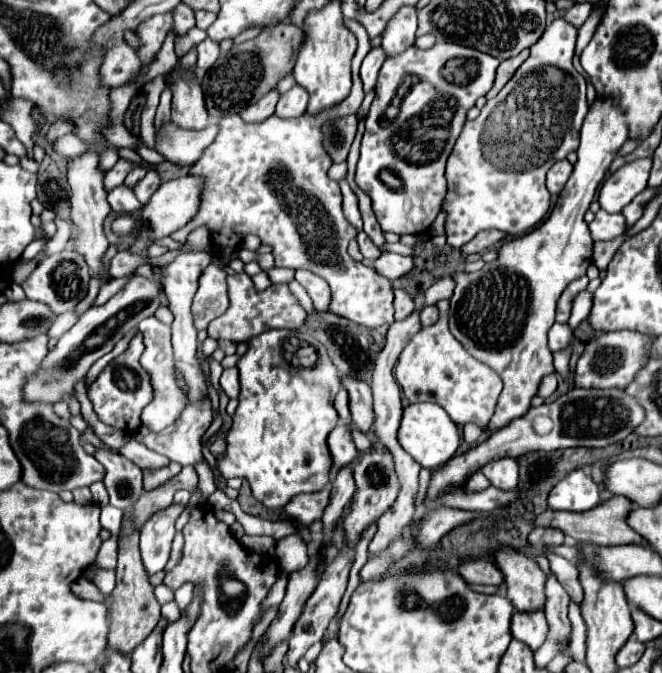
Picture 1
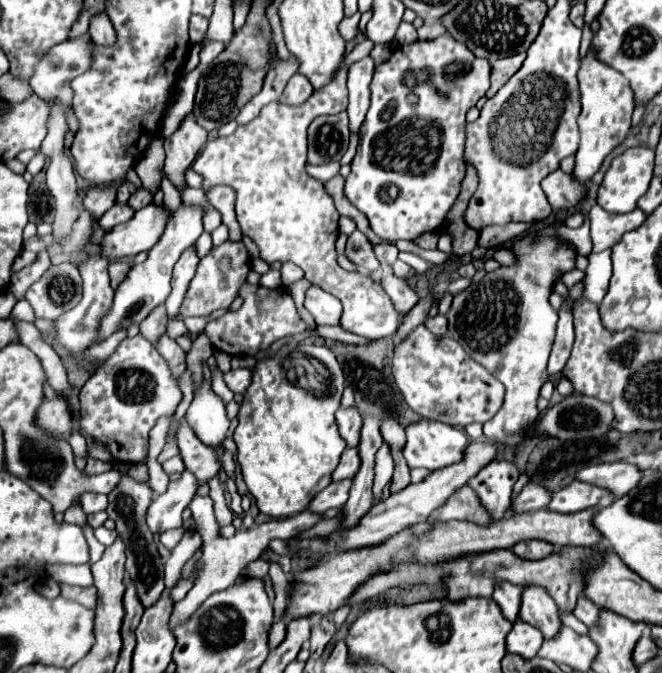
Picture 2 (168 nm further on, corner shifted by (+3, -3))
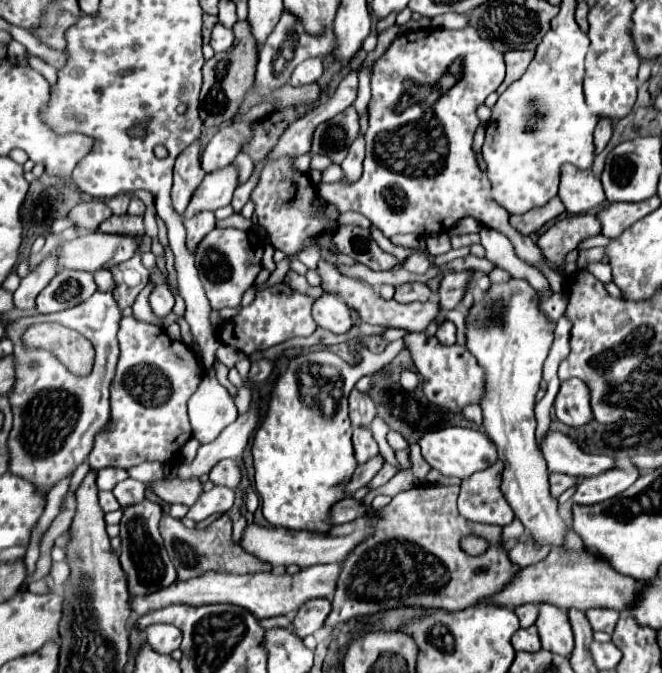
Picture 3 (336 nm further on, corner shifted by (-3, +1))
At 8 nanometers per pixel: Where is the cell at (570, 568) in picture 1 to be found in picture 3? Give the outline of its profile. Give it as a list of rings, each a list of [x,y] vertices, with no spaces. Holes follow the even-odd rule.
[[[591,608],[585,612],[593,630],[601,630],[601,632],[607,632],[611,634],[617,620],[619,620],[619,612],[615,610],[605,610],[605,608]]]

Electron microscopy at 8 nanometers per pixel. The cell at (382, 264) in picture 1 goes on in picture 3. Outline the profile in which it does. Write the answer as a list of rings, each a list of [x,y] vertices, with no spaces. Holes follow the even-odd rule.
[[[413,254],[403,262],[403,268],[409,272],[415,272],[415,274],[425,274],[429,270],[429,266],[431,266],[431,262],[423,254]]]

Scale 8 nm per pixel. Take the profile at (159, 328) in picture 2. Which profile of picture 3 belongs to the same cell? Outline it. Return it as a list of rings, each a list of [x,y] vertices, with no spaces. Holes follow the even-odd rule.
[[[161,286],[161,288],[155,288],[149,296],[149,304],[153,308],[153,312],[171,312],[173,306],[175,306],[175,298],[173,294],[169,292],[167,286]]]

